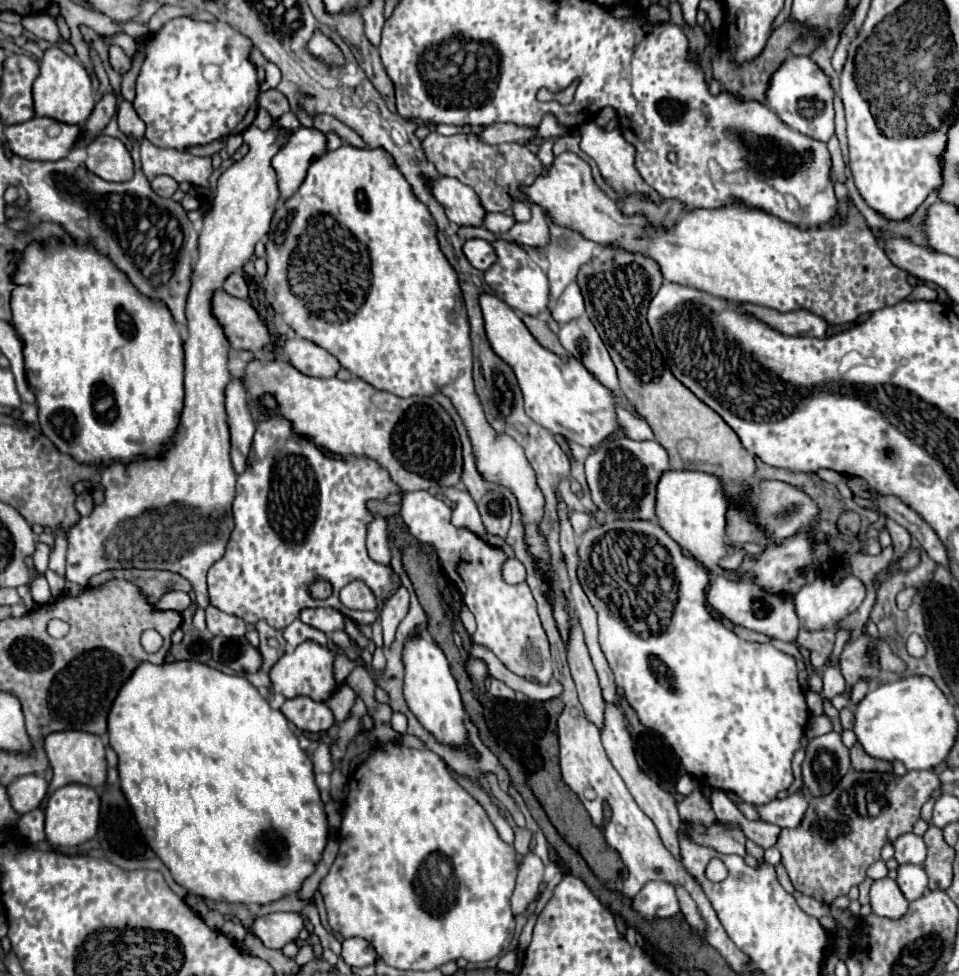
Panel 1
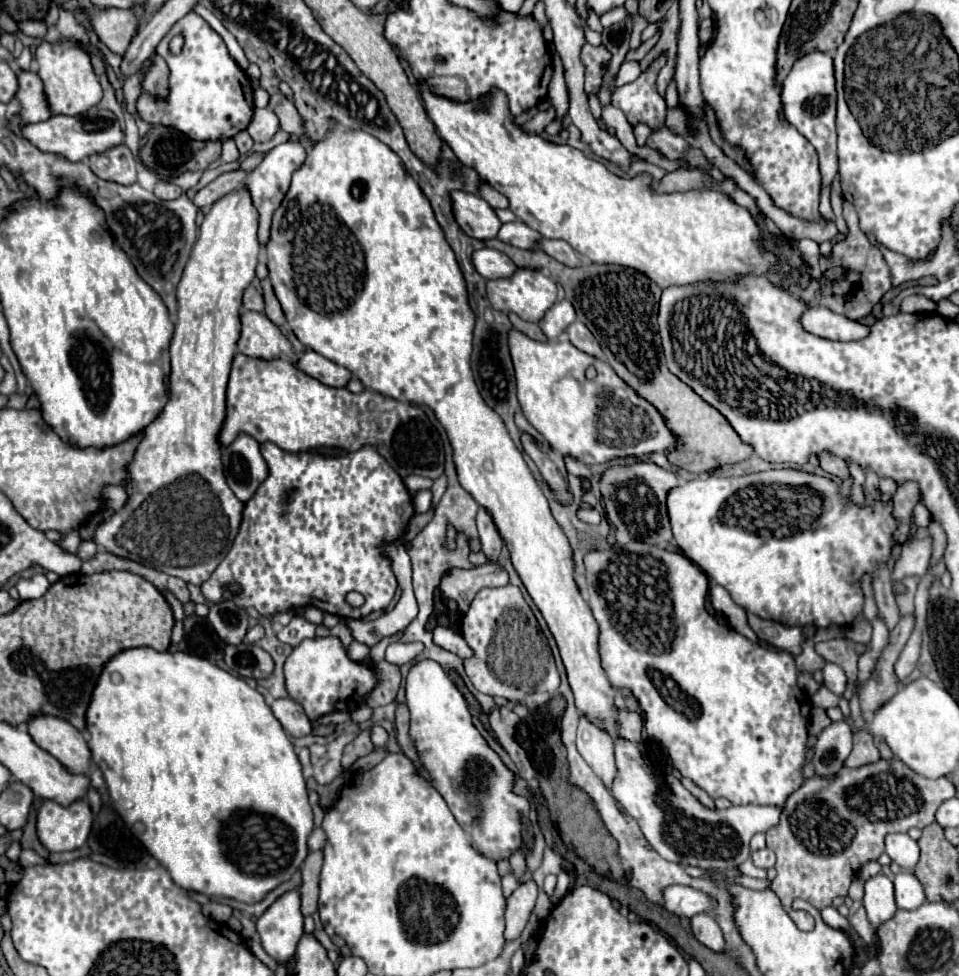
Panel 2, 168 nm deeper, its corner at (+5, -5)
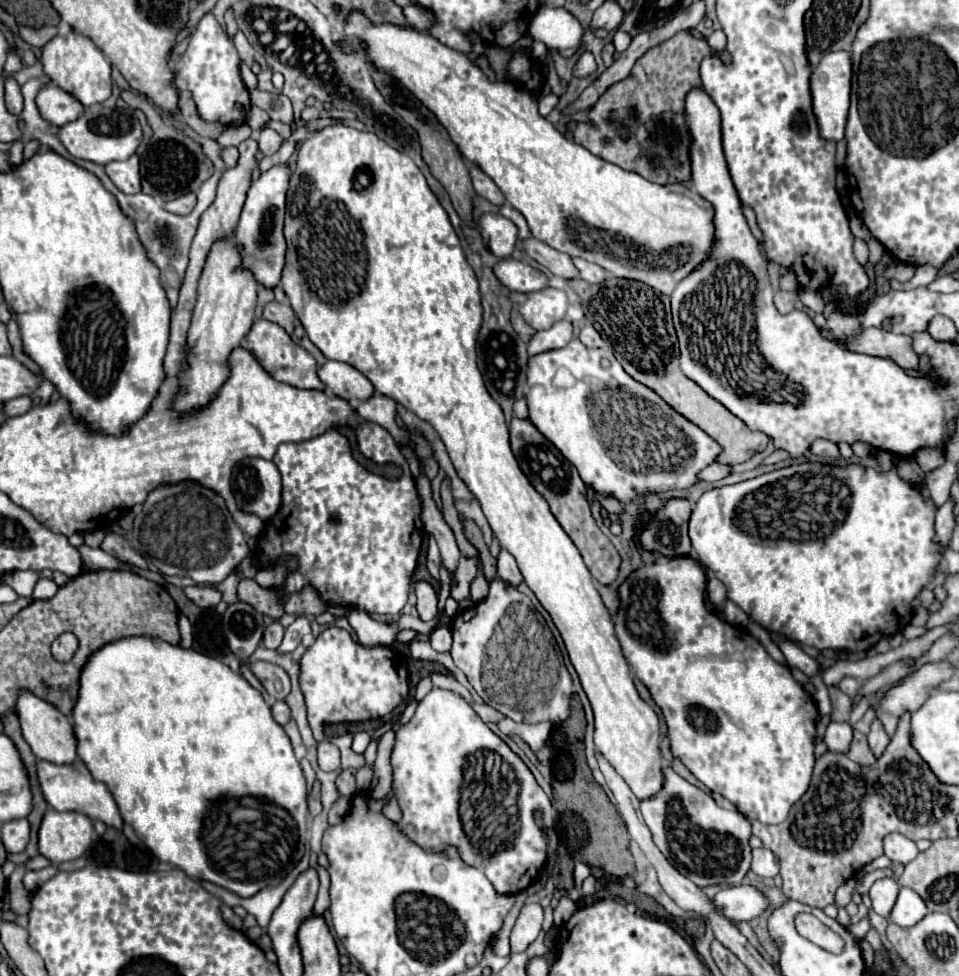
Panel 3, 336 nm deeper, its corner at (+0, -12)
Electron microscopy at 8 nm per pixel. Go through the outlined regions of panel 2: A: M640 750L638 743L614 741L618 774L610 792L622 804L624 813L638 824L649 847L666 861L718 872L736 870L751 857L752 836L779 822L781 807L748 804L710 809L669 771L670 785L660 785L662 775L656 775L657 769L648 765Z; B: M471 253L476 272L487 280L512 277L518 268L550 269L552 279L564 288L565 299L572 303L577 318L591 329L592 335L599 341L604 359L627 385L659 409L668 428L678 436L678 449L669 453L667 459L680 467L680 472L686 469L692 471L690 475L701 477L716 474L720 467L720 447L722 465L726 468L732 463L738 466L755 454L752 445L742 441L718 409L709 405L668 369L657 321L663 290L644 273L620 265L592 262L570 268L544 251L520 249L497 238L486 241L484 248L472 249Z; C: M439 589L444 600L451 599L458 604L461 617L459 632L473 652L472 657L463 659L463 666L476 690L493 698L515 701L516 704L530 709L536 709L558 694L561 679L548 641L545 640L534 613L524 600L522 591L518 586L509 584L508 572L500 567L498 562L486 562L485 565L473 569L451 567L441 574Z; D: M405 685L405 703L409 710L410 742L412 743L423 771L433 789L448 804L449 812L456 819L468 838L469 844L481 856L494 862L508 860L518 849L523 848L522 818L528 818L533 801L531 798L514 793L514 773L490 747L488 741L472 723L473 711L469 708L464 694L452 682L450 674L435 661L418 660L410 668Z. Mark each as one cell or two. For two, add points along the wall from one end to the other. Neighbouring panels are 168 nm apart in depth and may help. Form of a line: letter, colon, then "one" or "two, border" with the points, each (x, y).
A: one
B: two, border (485, 246), (501, 250), (519, 267)
C: two, border (508, 584), (483, 587), (473, 597), (467, 610), (460, 614)
D: one

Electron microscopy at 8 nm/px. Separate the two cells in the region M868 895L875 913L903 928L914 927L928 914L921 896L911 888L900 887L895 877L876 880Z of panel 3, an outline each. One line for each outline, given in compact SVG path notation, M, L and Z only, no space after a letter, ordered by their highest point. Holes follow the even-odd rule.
M883 877L876 880L868 893L872 903L872 910L879 916L888 919L897 900L899 890L900 886L895 877Z
M900 887L893 910L888 917L888 923L897 924L903 928L914 927L927 914L928 909L921 896L911 888Z

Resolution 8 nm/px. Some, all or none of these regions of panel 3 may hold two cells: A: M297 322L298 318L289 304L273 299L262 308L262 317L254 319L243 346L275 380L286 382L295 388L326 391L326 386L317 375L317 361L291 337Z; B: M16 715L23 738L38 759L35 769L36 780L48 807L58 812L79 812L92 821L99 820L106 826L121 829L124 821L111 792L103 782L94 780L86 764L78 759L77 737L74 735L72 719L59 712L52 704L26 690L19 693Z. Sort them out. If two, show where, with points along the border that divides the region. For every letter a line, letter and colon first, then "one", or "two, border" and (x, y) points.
A: two, border (261, 317), (278, 323), (290, 335)
B: two, border (77, 759), (65, 764), (54, 763), (45, 759), (38, 760)

